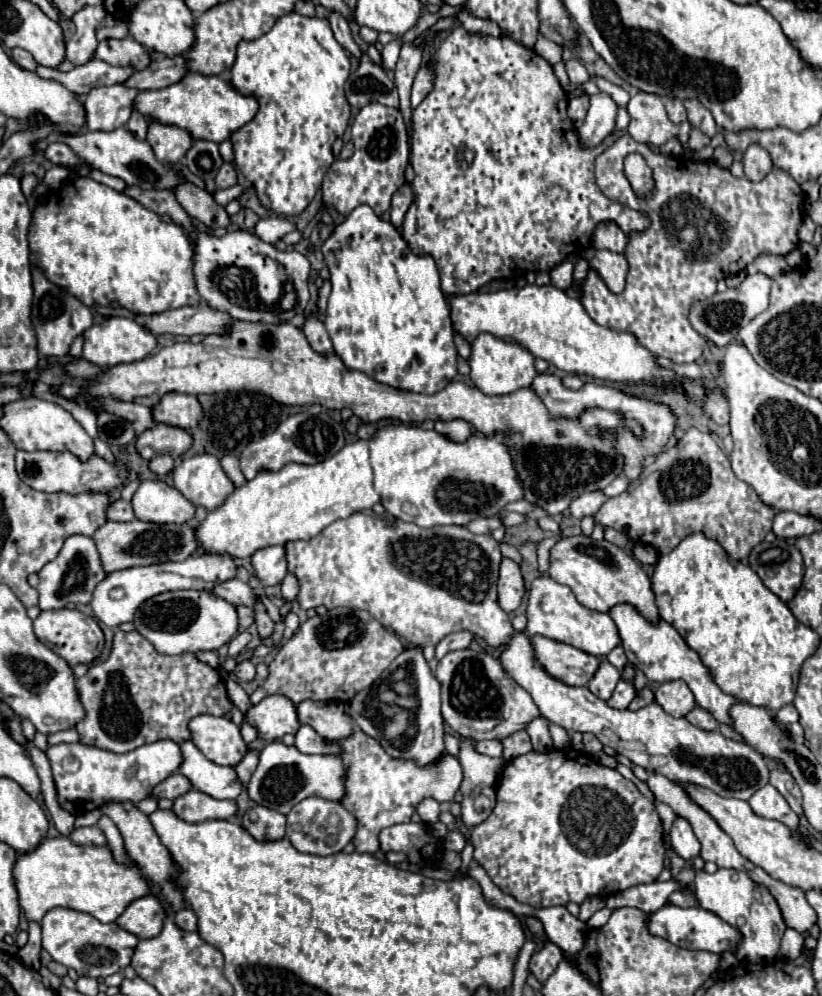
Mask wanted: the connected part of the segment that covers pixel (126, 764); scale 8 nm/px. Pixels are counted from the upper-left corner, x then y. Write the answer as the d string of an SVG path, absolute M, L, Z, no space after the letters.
M158 740L154 744L144 744L126 754L114 754L86 744L56 744L46 750L52 762L52 776L56 782L60 806L80 816L102 806L102 802L140 802L148 792L178 770L182 762L180 746L172 740Z

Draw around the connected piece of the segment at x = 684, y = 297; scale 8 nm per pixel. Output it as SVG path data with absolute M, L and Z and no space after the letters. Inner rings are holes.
M624 134L606 152L602 152L596 158L596 182L608 198L614 198L616 202L622 202L630 208L646 212L652 218L652 224L642 234L630 234L630 240L624 252L630 264L624 292L622 294L610 292L606 284L602 282L602 278L594 270L590 270L586 282L582 284L584 296L580 302L584 304L588 316L600 326L632 332L640 340L642 346L646 346L658 356L672 360L674 364L696 362L702 356L702 350L706 346L706 340L690 326L686 318L688 308L694 300L710 298L716 292L716 282L720 278L742 272L758 256L762 254L786 256L800 242L798 228L802 224L804 192L802 192L802 186L788 172L780 168L772 168L764 180L752 182L746 176L742 178L732 176L728 168L720 168L712 160L706 160L706 162L672 160L672 156L656 154L646 144L640 144L634 138L628 138L628 134ZM628 154L644 156L648 166L652 168L654 190L648 196L648 200L638 196L632 190L624 174L624 158Z

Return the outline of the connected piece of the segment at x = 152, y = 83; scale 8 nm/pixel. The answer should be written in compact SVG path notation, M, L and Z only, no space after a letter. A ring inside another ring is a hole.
M184 56L174 58L156 58L146 70L134 72L124 84L136 86L138 90L160 90L166 86L172 86L180 82L188 72L188 62L184 62Z

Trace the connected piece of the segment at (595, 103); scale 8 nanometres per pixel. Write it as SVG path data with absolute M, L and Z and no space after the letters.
M598 92L590 96L588 114L584 118L584 124L578 128L580 142L586 146L600 144L616 128L616 114L618 104L612 100L610 94Z

